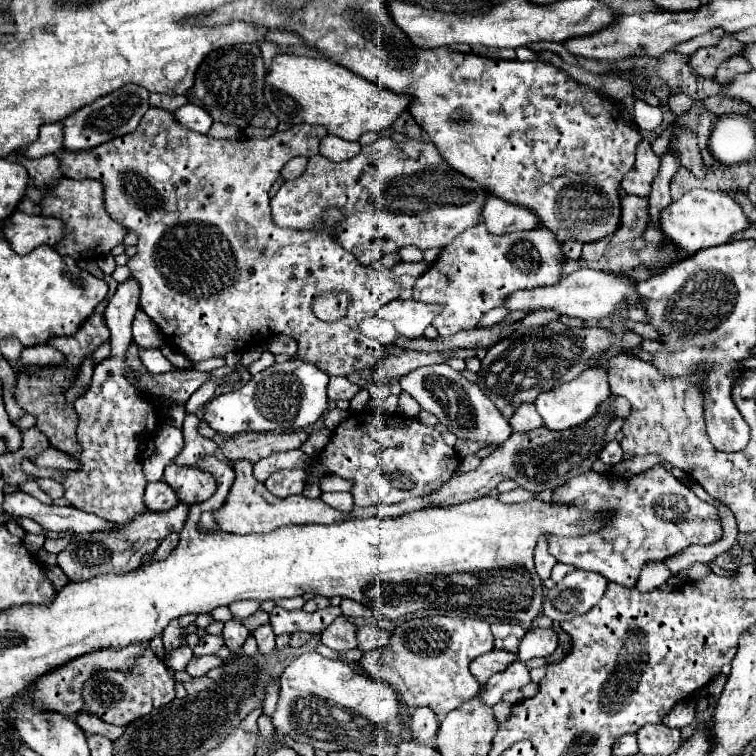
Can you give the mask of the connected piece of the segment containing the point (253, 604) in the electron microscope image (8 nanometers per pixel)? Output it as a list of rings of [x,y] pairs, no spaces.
[[[240,600],[236,604],[230,604],[230,612],[234,616],[240,616],[240,618],[248,618],[252,614],[256,614],[260,610],[260,600]]]

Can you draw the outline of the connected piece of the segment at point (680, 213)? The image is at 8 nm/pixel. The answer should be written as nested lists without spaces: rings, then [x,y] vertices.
[[[690,190],[680,200],[664,208],[664,212],[660,214],[660,224],[664,228],[664,234],[674,240],[678,248],[694,254],[704,248],[728,244],[736,232],[746,230],[750,226],[750,220],[742,212],[740,204],[728,194],[710,190]]]

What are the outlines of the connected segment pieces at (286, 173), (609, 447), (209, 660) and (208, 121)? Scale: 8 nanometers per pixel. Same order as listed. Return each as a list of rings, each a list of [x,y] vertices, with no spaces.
[[[304,156],[292,158],[292,160],[282,168],[282,178],[284,178],[284,180],[294,180],[294,178],[298,178],[298,176],[306,170],[306,164],[308,164],[308,158],[304,158]]]
[[[616,440],[608,442],[608,444],[602,448],[602,452],[600,452],[600,460],[602,460],[606,466],[618,464],[618,462],[622,460],[622,448],[620,448],[620,444],[618,444]]]
[[[216,654],[202,656],[202,658],[192,658],[190,664],[188,664],[188,674],[194,676],[194,678],[200,678],[200,676],[204,676],[208,670],[218,668],[218,666],[222,666],[222,664],[224,664],[224,660],[222,660],[220,656],[216,656]]]
[[[184,104],[184,108],[178,108],[176,110],[176,120],[180,120],[180,124],[184,124],[186,128],[194,130],[194,132],[200,132],[200,134],[206,134],[212,126],[212,116],[200,108],[200,106],[194,106],[194,104]]]

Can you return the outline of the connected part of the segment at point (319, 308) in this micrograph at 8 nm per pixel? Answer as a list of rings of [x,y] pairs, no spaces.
[[[342,292],[336,294],[326,294],[322,298],[316,300],[314,304],[314,312],[320,320],[332,322],[332,320],[340,320],[340,316],[344,316],[344,308],[348,304],[348,298]]]

